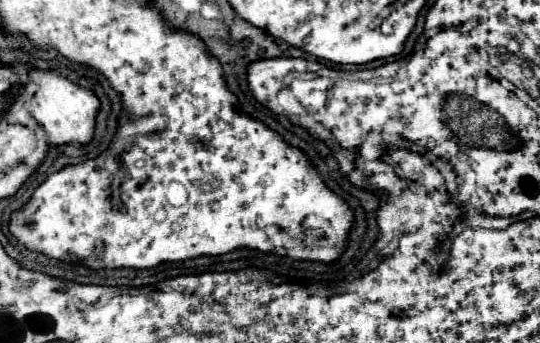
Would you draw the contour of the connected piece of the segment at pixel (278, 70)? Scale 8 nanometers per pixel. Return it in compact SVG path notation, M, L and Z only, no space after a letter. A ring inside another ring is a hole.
M266 58L250 62L246 68L248 86L254 98L277 114L285 115L278 104L278 90L284 88L282 80L288 72L326 72L326 66L304 58Z

